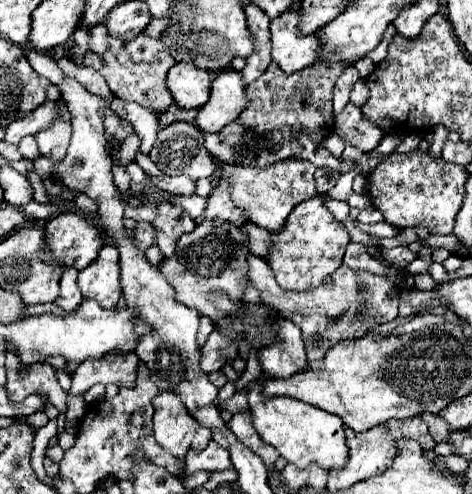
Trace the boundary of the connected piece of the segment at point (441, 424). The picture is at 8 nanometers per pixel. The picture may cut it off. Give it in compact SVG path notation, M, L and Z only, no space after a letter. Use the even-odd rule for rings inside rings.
M422 416L422 420L428 424L430 434L434 436L436 444L438 442L446 442L450 438L450 426L440 416Z

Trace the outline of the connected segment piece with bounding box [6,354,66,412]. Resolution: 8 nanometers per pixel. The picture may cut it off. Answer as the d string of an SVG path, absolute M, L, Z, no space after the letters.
M8 354L6 376L8 376L6 390L8 390L10 400L22 402L28 394L44 392L58 410L66 412L66 392L60 388L52 366L34 364L32 368L22 370L18 358L14 354Z

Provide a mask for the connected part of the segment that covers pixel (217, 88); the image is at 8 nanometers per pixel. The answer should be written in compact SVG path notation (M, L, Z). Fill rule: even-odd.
M224 70L212 82L210 100L200 108L196 116L198 128L206 132L218 132L226 124L234 122L248 104L250 100L242 74L236 70Z

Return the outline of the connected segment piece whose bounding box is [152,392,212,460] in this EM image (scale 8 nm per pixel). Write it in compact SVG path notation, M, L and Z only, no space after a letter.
M160 392L152 400L154 404L154 438L170 454L184 460L188 448L202 450L212 438L212 432L200 426L184 408L182 400L174 392Z

